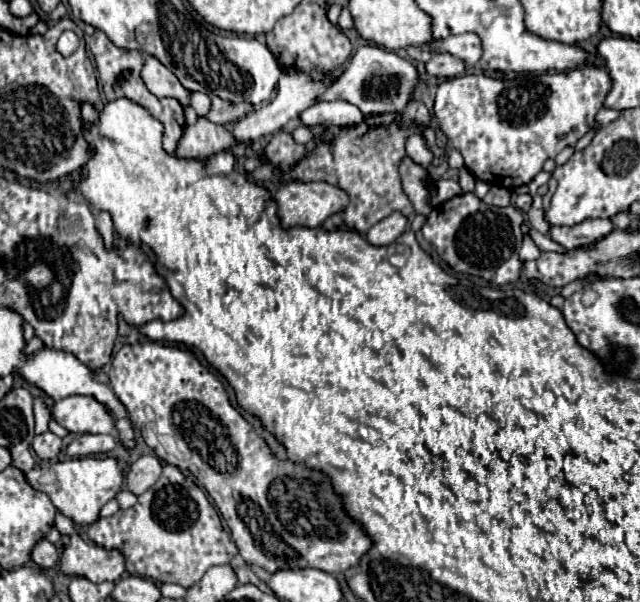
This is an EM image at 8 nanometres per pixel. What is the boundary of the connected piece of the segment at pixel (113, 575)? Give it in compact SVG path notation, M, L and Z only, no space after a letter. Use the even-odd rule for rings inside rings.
M71 535L71 543L63 549L59 569L69 577L85 577L93 583L117 581L125 571L125 561L119 551L107 551L85 543L79 535Z

